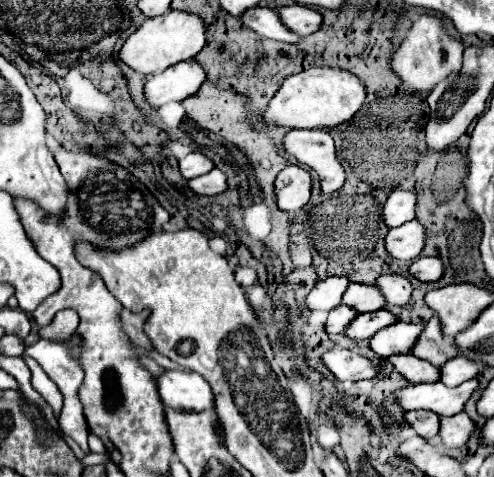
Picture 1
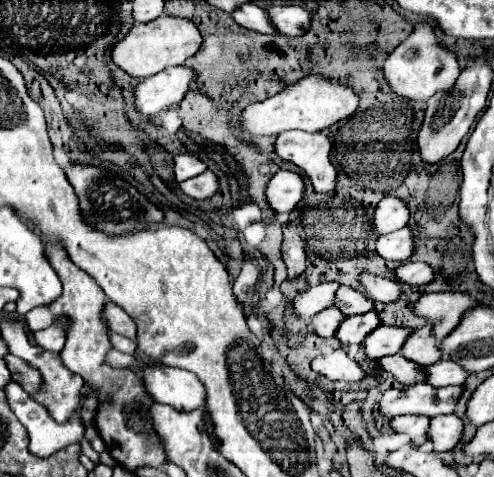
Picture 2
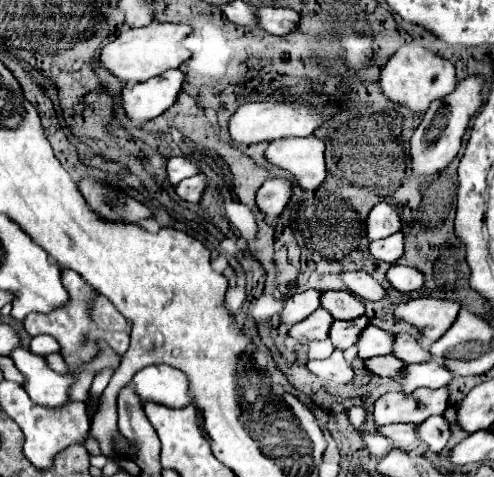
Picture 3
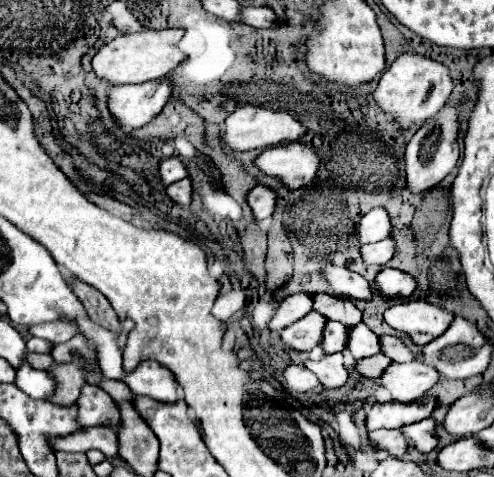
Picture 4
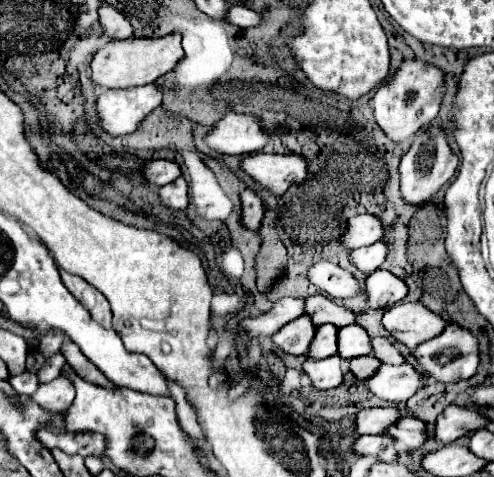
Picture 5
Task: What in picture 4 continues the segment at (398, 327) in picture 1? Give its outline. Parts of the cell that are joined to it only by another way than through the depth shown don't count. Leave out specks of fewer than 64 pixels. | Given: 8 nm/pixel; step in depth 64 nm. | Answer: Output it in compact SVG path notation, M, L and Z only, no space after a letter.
M358 324L352 328L348 338L348 350L356 360L380 354L380 336L376 336L366 324Z

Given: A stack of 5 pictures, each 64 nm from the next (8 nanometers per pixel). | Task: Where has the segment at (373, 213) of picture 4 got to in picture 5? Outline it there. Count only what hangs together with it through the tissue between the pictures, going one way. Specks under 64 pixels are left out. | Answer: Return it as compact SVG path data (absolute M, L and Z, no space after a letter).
M360 214L348 220L346 232L342 236L342 246L348 250L370 246L382 240L384 232L384 224L376 214Z

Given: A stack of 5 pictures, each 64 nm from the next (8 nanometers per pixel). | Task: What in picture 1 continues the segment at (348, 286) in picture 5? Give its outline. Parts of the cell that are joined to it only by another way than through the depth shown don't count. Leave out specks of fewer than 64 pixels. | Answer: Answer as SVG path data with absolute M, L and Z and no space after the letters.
M402 274L380 276L376 280L376 284L384 292L388 304L394 304L394 306L408 306L410 304L410 300L412 300L412 284L410 284L410 280L406 276L402 276Z

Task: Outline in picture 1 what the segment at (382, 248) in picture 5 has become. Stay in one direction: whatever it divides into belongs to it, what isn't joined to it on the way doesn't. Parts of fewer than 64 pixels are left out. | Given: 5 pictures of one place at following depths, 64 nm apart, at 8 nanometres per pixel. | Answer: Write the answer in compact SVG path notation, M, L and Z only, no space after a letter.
M414 218L408 224L402 224L400 228L390 228L390 232L386 234L386 252L398 260L412 262L424 250L426 240L428 232L424 224L420 224L420 220Z

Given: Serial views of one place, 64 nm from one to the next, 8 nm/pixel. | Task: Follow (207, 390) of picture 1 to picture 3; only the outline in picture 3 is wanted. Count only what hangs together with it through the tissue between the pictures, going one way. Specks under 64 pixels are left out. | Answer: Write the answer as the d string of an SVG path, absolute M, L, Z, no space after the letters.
M146 366L144 370L136 372L132 384L136 394L156 404L164 404L170 408L184 408L188 404L194 404L188 376L172 366Z

